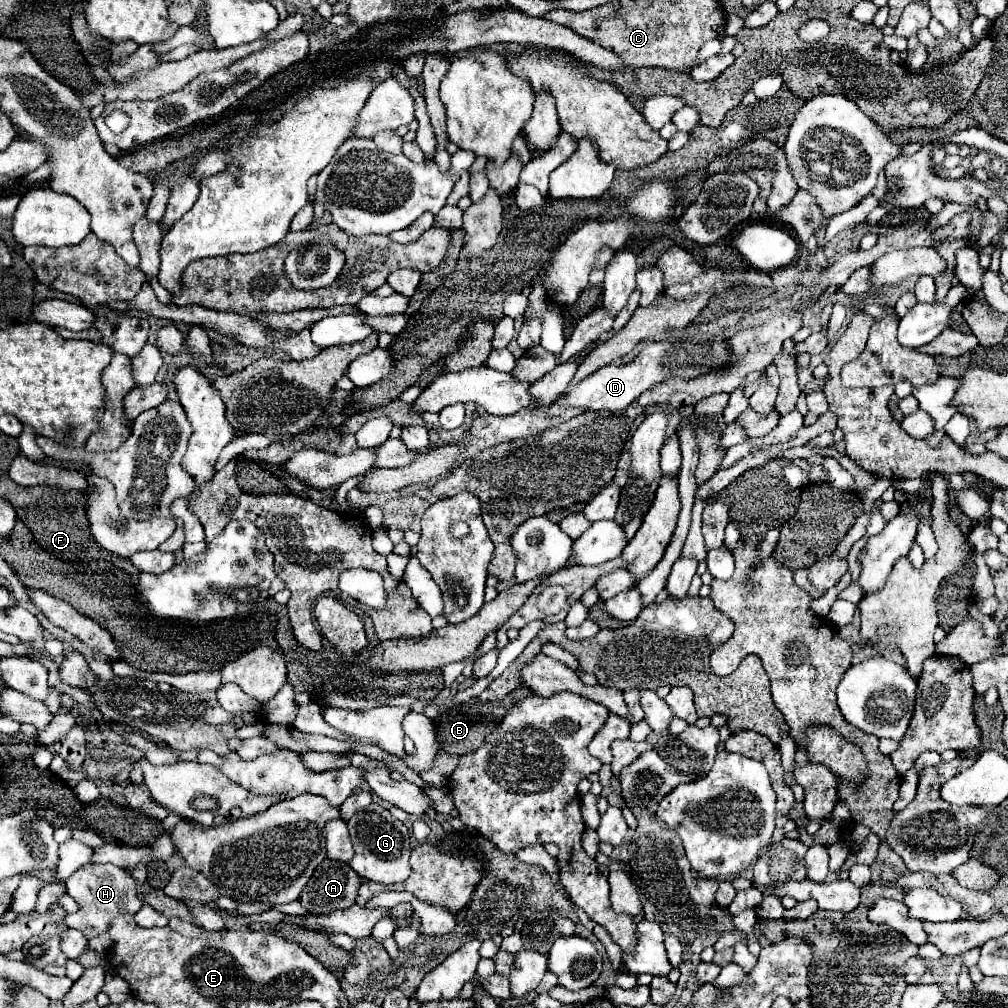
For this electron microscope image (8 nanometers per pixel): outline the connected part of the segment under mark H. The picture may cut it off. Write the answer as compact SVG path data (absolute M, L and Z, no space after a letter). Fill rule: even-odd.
M86 865L80 867L68 881L66 881L68 895L76 899L80 911L66 917L66 925L82 931L86 937L94 937L108 929L108 923L114 915L120 913L136 913L142 907L142 897L138 893L136 881L130 873L116 865Z

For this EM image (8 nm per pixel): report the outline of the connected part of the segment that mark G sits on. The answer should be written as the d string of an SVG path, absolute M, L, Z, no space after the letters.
M378 803L368 805L366 809L356 811L356 815L348 821L350 839L354 845L354 857L350 861L350 867L366 881L376 881L384 885L392 885L398 881L404 881L410 875L410 831L408 827L394 819L390 811Z

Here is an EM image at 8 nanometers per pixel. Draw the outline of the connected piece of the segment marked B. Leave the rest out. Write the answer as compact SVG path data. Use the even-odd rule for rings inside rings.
M516 689L512 693L508 693L502 701L480 701L480 699L470 699L466 703L460 703L460 705L452 705L450 709L446 709L444 713L438 715L438 721L434 721L436 725L436 735L438 735L438 741L440 741L440 749L446 751L446 753L452 753L452 755L466 755L466 753L472 753L476 751L482 743L484 743L484 737L496 729L496 725L500 723L500 719L506 715L506 711L516 703L520 701L524 695L528 695L528 689Z

